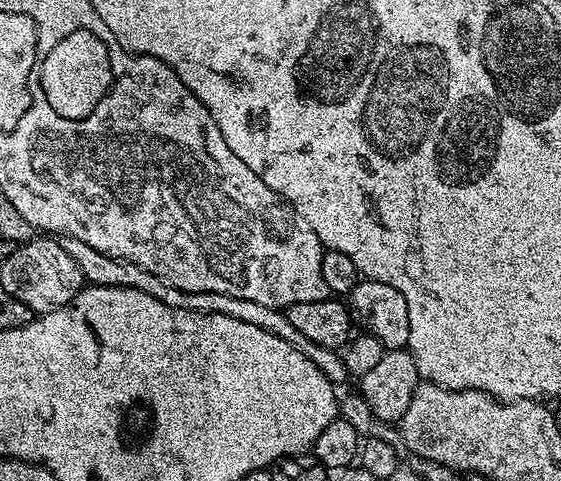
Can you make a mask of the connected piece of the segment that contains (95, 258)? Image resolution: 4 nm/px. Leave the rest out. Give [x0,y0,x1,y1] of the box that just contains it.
[61,236,348,383]

